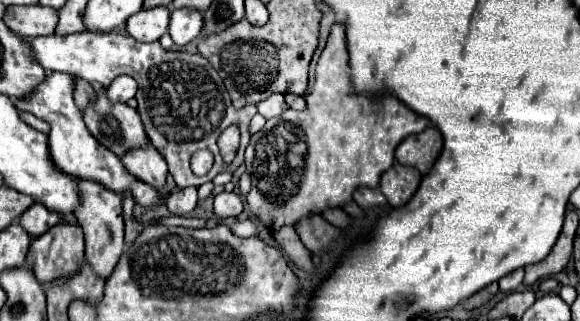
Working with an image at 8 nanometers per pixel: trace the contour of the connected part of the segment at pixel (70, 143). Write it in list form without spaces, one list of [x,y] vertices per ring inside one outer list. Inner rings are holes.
[[[52,73],[32,95],[32,99],[18,99],[16,107],[20,111],[30,111],[36,117],[42,117],[50,123],[50,135],[48,135],[48,147],[50,147],[50,155],[52,161],[56,163],[56,167],[68,175],[74,177],[82,177],[82,179],[90,179],[100,183],[102,187],[108,187],[120,195],[126,195],[126,191],[132,193],[134,203],[142,205],[142,207],[154,207],[156,203],[164,203],[166,209],[172,215],[186,215],[190,213],[196,203],[196,187],[186,187],[182,191],[170,193],[170,195],[162,195],[160,199],[160,191],[156,191],[154,187],[148,187],[146,183],[140,183],[132,173],[126,171],[126,167],[122,165],[122,161],[108,151],[106,147],[102,147],[100,143],[96,143],[96,139],[92,139],[92,133],[88,131],[88,127],[82,121],[82,113],[78,113],[78,107],[74,105],[72,99],[72,83],[76,83],[76,77],[64,75],[64,73]]]

